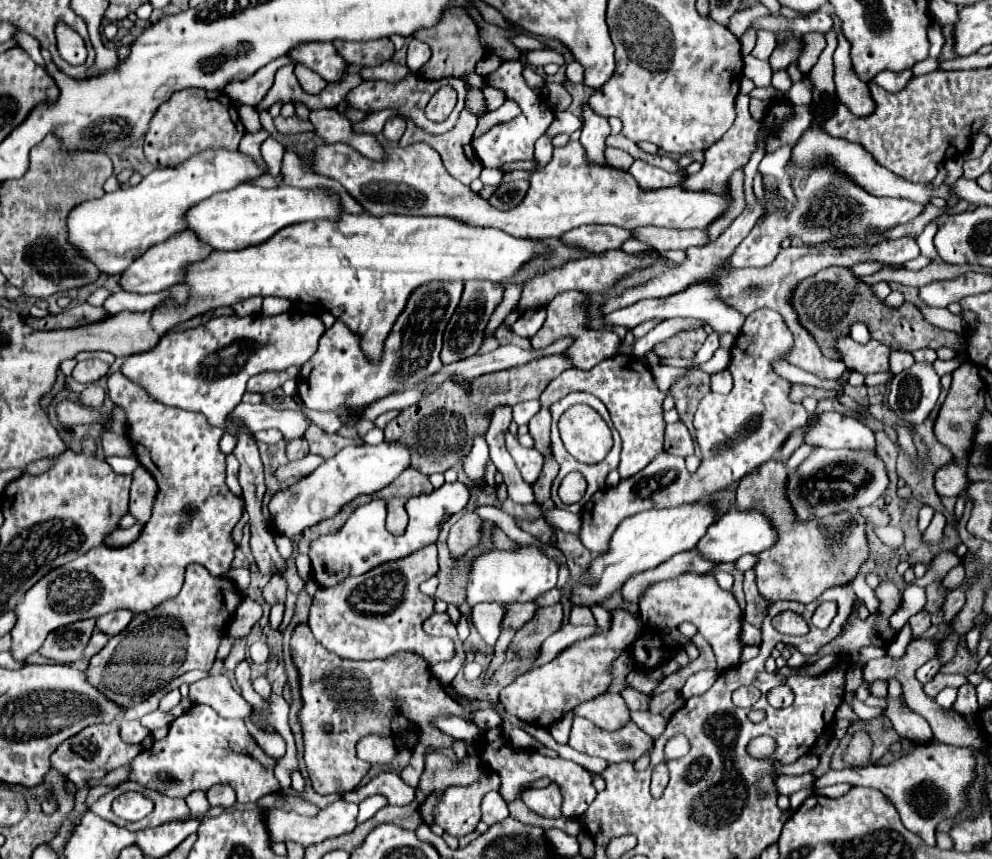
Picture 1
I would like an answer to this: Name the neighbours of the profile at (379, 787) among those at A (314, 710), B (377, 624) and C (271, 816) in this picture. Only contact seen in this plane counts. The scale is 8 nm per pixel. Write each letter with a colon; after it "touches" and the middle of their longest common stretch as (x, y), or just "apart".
A: touches (349, 790)
B: apart
C: touches (349, 800)

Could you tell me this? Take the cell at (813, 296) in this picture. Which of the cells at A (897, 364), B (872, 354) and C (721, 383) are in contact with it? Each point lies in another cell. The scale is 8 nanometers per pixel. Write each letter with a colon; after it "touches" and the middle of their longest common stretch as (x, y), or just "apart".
A: touches (902, 350)
B: touches (838, 348)
C: apart

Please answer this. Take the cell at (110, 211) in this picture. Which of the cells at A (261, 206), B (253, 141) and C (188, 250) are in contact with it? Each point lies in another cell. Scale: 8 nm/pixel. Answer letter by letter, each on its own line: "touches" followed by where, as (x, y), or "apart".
A: touches (206, 198)
B: touches (252, 160)
C: touches (150, 246)

